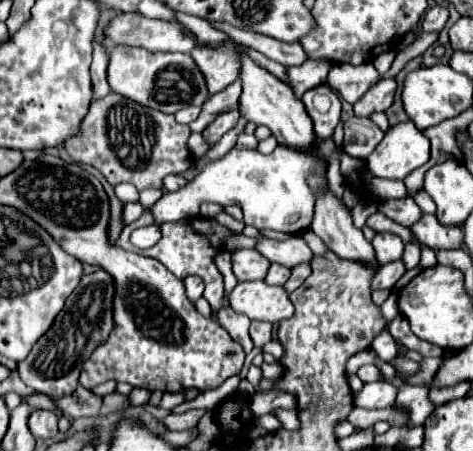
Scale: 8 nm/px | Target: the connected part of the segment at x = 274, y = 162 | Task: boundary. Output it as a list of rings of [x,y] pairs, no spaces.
[[[316,138],[316,146],[320,150],[312,150],[312,154],[300,154],[298,150],[288,150],[288,146],[276,146],[272,154],[260,154],[256,150],[230,150],[224,158],[210,162],[204,166],[204,170],[188,182],[184,188],[176,192],[166,192],[152,208],[144,208],[140,202],[124,202],[122,208],[122,222],[124,226],[138,220],[144,212],[150,212],[158,224],[164,222],[178,222],[184,218],[194,218],[200,212],[202,202],[214,202],[220,206],[238,204],[244,212],[244,224],[252,224],[258,230],[270,228],[280,232],[302,232],[310,228],[314,218],[314,204],[320,196],[320,190],[312,190],[308,186],[308,174],[312,174],[316,162],[330,162],[332,154],[338,154],[340,158],[340,174],[342,178],[352,186],[352,190],[362,192],[364,198],[372,196],[370,192],[370,180],[374,174],[368,170],[364,160],[352,158],[350,154],[344,154],[342,148],[334,144],[332,138]]]

